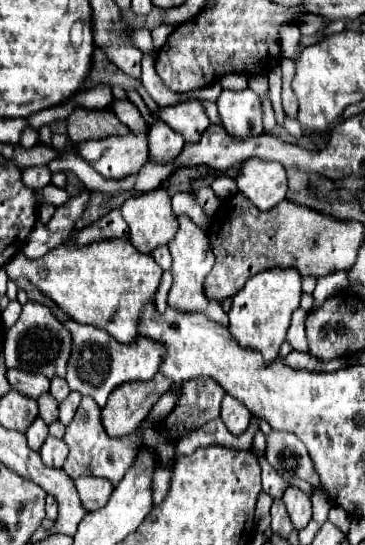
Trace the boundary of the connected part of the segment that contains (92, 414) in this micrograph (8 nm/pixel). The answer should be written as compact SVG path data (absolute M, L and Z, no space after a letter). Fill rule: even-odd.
M82 398L78 412L74 416L74 420L66 426L66 434L64 440L70 446L70 454L62 466L62 470L66 472L68 478L76 480L80 476L98 476L98 478L108 478L112 482L112 486L118 486L118 482L124 478L126 470L134 464L140 448L148 448L154 452L156 464L162 468L166 466L172 458L174 458L174 442L162 438L160 434L162 426L152 426L152 428L138 428L136 432L124 436L124 438L110 438L102 426L102 410L100 406L92 400L92 398Z

